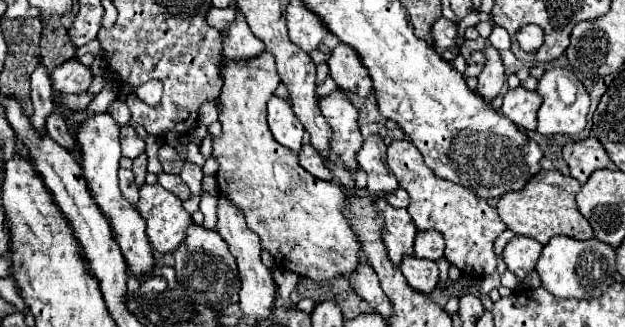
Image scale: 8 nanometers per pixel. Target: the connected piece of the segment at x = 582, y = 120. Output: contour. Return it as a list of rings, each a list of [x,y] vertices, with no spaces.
[[[550,68],[538,80],[538,94],[544,98],[538,110],[538,132],[544,136],[552,134],[578,134],[586,126],[586,114],[590,108],[590,96],[584,84],[568,68]]]

